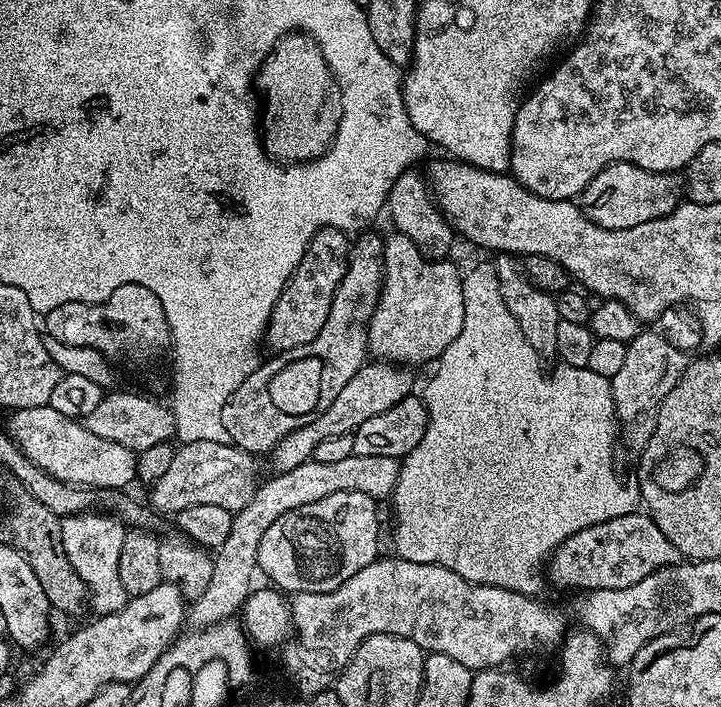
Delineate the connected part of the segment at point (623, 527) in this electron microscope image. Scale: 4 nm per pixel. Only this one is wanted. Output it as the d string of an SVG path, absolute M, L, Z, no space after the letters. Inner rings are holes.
M634 510L622 518L610 518L610 522L582 530L559 544L546 565L546 576L564 588L625 588L680 559L680 552L658 530L652 517Z

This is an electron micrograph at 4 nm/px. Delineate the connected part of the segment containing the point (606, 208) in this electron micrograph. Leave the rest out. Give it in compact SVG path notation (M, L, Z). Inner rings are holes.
M626 162L607 164L595 176L578 197L578 204L584 217L606 230L626 230L630 226L642 226L642 222L654 222L674 211L682 200L682 184L671 172L651 172Z

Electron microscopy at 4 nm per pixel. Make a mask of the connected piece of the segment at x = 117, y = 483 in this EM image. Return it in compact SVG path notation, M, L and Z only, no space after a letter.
M46 404L37 408L18 408L9 416L12 417L6 425L8 435L20 447L22 454L26 454L26 458L30 458L30 462L34 462L34 466L38 466L46 474L89 490L124 490L129 487L128 483L136 480L137 453L131 452L126 446L118 446L118 442L110 442L107 438L98 438L98 434L90 434L90 430L86 430L81 421L66 418L66 414L58 414L58 410L49 408Z

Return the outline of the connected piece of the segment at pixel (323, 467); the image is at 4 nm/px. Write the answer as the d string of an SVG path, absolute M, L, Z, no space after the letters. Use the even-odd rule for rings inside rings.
M353 452L350 458L341 458L338 462L310 459L302 466L294 466L294 470L269 475L269 480L257 487L250 502L234 513L226 542L215 549L210 578L187 609L187 623L192 623L191 627L196 630L210 628L241 611L244 599L254 588L252 575L258 572L258 546L262 542L262 534L266 534L266 530L270 530L270 526L274 526L282 514L298 510L298 506L310 506L310 502L330 498L330 494L343 492L366 494L377 502L383 501L383 496L384 499L391 497L398 482L400 466L401 461L394 456L374 458L372 454Z

